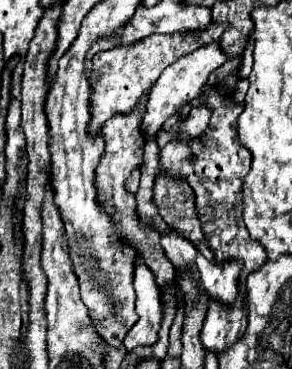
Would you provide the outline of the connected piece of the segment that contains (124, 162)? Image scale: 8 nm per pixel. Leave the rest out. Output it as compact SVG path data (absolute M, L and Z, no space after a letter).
M141 98L141 102L137 104L137 108L133 108L129 114L121 116L113 116L111 120L107 120L101 128L101 134L105 138L105 154L101 156L101 164L97 168L97 190L99 190L99 200L107 206L109 214L113 216L113 220L117 222L117 228L119 232L125 236L125 240L137 248L143 256L145 262L149 262L147 266L153 270L155 278L157 278L157 284L163 288L165 284L173 282L175 278L175 270L173 270L173 264L165 258L165 250L161 250L161 244L159 244L159 232L145 224L141 220L141 216L137 214L137 200L135 200L135 194L131 194L127 188L125 188L125 180L129 178L129 174L139 168L139 164L143 162L143 138L139 134L139 124L141 124L141 118L143 118L143 112L145 112L145 98Z

